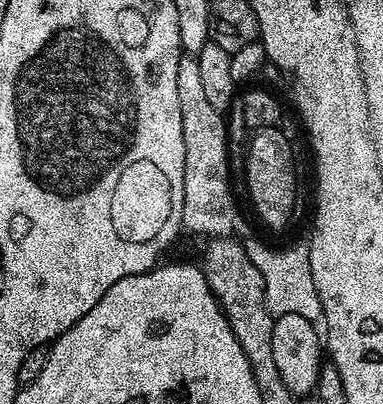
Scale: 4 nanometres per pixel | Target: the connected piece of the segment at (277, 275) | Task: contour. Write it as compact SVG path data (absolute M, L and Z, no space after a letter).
M245 238L248 259L264 275L264 291L266 302L275 318L284 315L304 315L304 319L318 323L322 321L322 304L316 291L316 282L312 280L312 263L310 262L309 244L290 245L287 249L273 249L256 238Z

